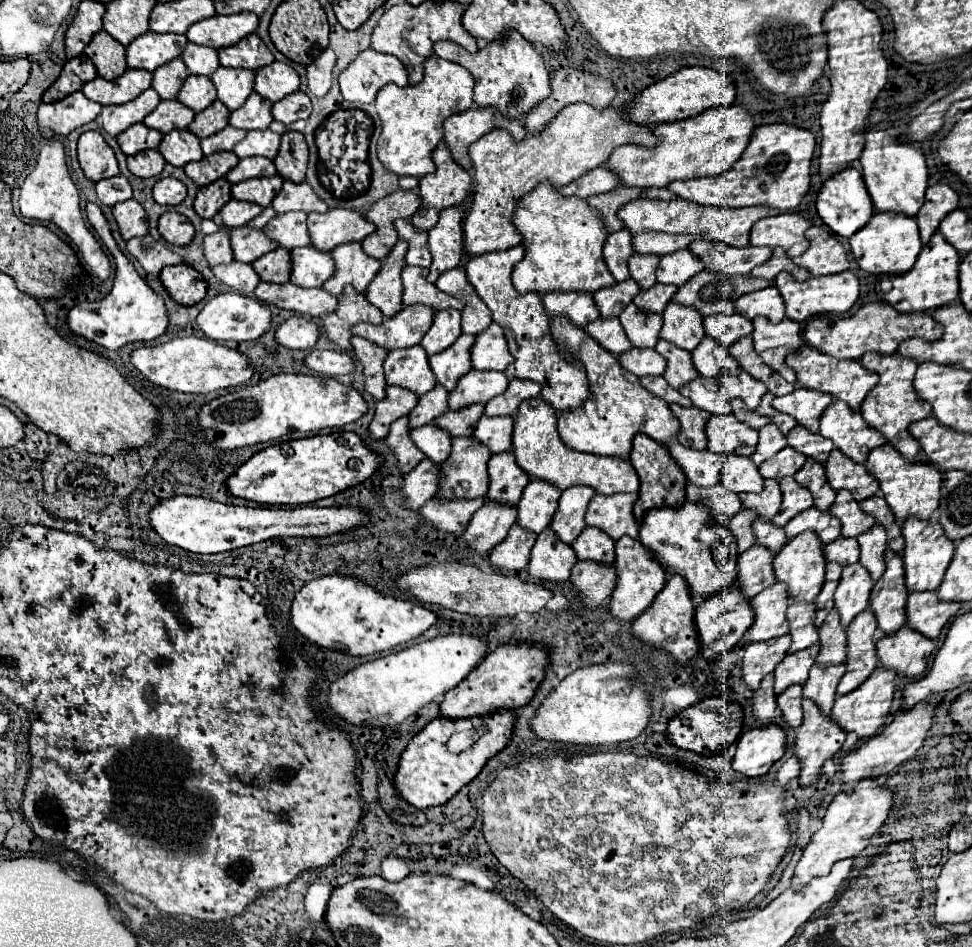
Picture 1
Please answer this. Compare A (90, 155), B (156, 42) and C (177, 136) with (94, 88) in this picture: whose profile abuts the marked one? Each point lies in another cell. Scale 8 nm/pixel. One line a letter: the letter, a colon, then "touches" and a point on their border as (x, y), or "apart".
A: apart
B: touches (141, 69)
C: apart

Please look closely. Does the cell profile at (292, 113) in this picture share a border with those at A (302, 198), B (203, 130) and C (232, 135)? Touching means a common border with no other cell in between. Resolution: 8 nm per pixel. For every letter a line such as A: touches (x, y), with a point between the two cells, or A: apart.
A: apart
B: apart
C: apart

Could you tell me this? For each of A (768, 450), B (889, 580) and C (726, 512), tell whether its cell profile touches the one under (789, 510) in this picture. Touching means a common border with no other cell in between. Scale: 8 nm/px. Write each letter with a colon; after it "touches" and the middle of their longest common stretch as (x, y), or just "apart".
A: apart
B: apart
C: apart

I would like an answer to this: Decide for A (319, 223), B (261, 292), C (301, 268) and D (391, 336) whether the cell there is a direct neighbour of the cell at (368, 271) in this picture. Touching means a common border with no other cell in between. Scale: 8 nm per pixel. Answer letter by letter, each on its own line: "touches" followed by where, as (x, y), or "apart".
A: touches (344, 243)
B: touches (329, 291)
C: touches (334, 268)
D: apart

